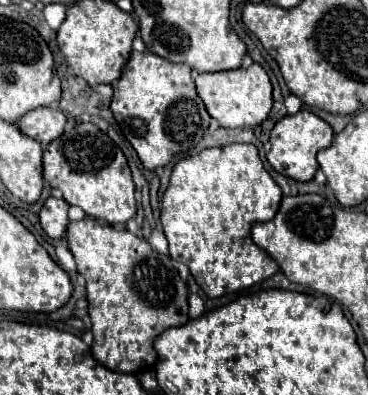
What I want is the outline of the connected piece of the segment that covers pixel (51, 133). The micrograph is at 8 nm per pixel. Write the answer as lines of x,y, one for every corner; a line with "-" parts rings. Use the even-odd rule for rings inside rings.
38,107
34,111
28,111
18,121
18,127
24,135
36,139
42,145
48,145
58,139
58,135
62,135
66,127
66,115
54,107

